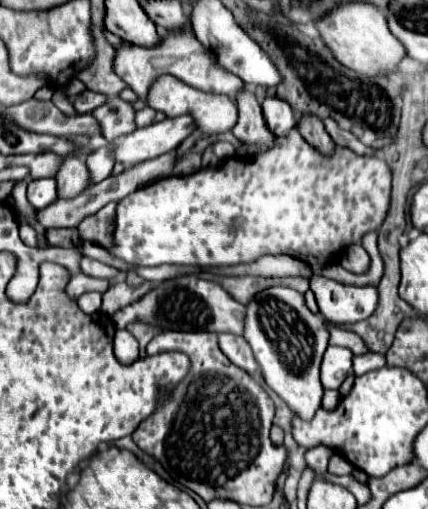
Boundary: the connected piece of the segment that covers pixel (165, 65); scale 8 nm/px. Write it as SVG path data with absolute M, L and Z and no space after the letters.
M183 29L179 33L167 33L163 37L161 45L157 45L155 49L143 49L143 47L135 47L135 45L117 49L115 71L137 93L137 97L143 103L147 103L149 87L155 83L157 77L161 77L165 73L175 75L179 79L185 79L185 83L195 87L195 89L203 89L207 93L229 95L231 99L235 99L245 89L245 83L241 79L235 79L235 75L231 75L229 71L221 69L217 65L215 57L211 57L211 53L203 51L201 43L193 37L191 29Z

